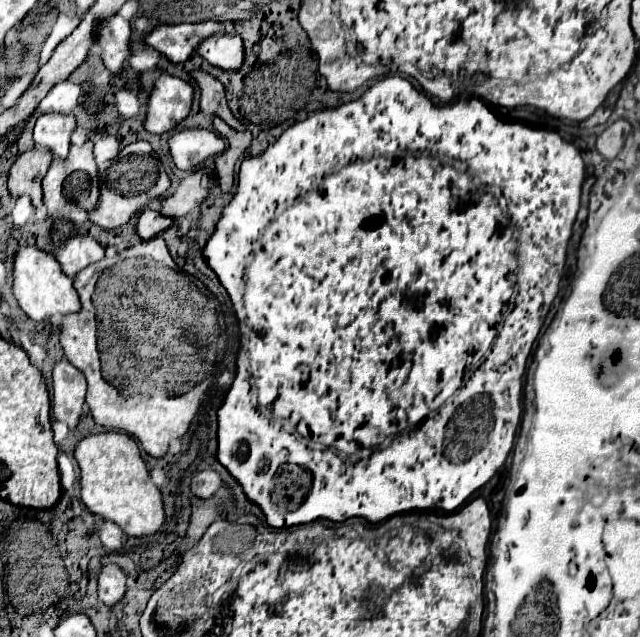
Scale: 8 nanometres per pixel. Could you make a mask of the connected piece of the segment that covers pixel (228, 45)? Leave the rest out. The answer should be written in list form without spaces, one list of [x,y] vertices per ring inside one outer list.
[[[214,34],[198,44],[196,54],[222,70],[238,70],[244,62],[242,38],[228,34]]]

